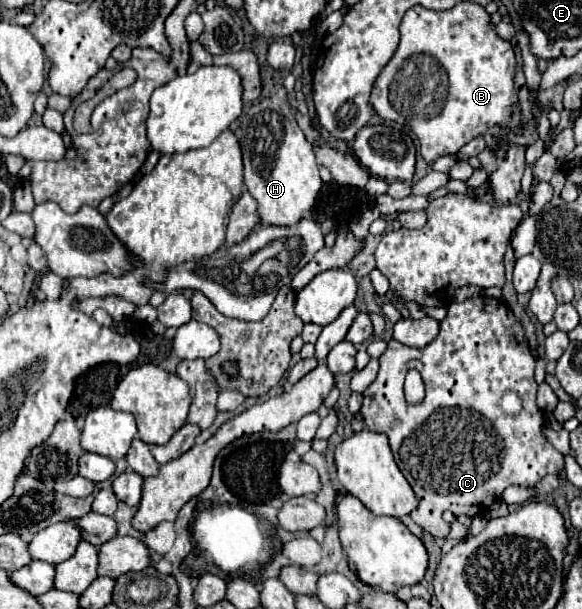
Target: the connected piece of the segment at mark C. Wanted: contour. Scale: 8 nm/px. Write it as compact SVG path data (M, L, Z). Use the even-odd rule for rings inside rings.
M479 295L463 303L451 303L447 317L441 321L439 335L429 345L417 349L391 341L387 351L379 357L379 363L381 367L377 379L363 393L361 413L367 429L385 433L389 437L395 463L419 499L419 507L411 513L411 519L421 525L423 531L431 533L433 537L445 537L447 523L439 521L445 511L475 517L485 513L491 503L499 501L501 493L509 485L529 487L549 473L561 473L563 455L555 451L545 437L545 417L543 411L539 415L539 407L535 403L535 357L531 355L521 321L501 299ZM411 369L417 369L425 383L425 399L417 405L409 405L403 395L405 375ZM507 389L515 389L523 399L523 411L515 417L505 415L497 403Z

